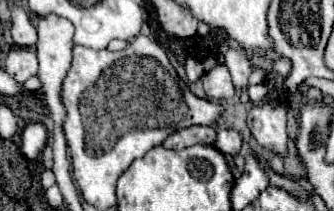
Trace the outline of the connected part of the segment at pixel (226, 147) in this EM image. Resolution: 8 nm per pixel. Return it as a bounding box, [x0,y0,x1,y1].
[216,128,242,154]

